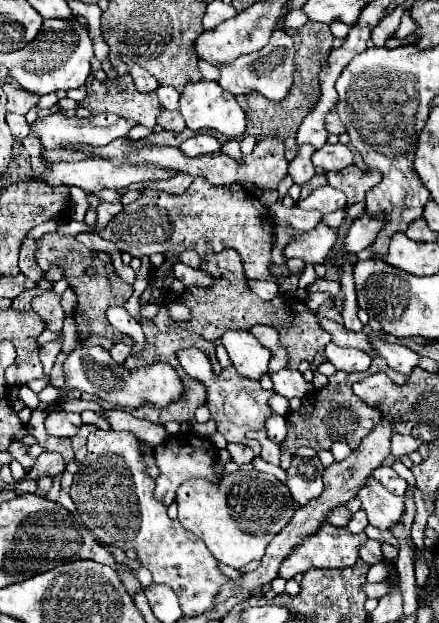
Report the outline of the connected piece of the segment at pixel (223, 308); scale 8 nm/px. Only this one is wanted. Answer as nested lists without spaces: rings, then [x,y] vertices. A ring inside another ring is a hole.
[[[224,248],[218,254],[212,252],[202,260],[200,268],[214,278],[214,284],[210,288],[188,286],[184,290],[184,294],[178,298],[184,306],[190,308],[190,314],[192,314],[192,318],[188,322],[180,322],[184,328],[214,342],[224,328],[246,328],[248,330],[256,324],[272,326],[280,334],[280,344],[288,352],[288,368],[298,368],[298,364],[302,360],[314,362],[316,352],[330,342],[330,334],[320,328],[320,324],[316,322],[316,314],[308,312],[306,304],[302,300],[278,296],[278,298],[266,302],[266,300],[260,300],[256,294],[252,294],[252,290],[248,286],[248,278],[242,268],[242,258],[236,250]]]

